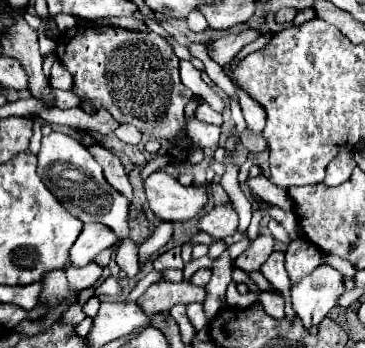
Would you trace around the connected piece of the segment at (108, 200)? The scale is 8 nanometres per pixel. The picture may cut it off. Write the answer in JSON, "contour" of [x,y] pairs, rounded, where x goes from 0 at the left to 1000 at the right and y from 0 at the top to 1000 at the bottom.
{"contour":[[[142,379],[115,397],[115,420],[104,437],[104,506],[132,534],[132,546],[159,563],[170,592],[225,638],[274,638],[307,655],[307,667],[329,684],[332,698],[315,736],[329,776],[345,782],[351,799],[367,799],[384,782],[378,753],[378,704],[351,672],[351,592],[356,580],[334,569],[285,511],[274,471],[252,454],[241,425],[230,425],[208,397],[175,379]]]}

